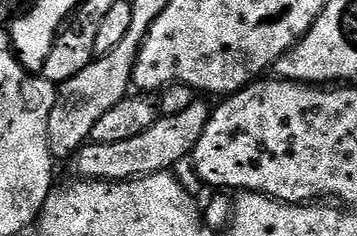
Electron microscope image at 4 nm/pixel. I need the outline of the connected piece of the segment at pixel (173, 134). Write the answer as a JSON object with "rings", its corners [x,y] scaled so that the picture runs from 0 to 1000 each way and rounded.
{"rings":[[[543,419],[521,470],[499,470],[485,496],[451,492],[398,572],[375,572],[375,589],[353,589],[353,606],[238,606],[207,657],[213,682],[210,746],[252,767],[359,767],[384,750],[420,746],[479,720],[504,678],[524,669],[549,627],[555,589],[566,589],[566,555],[577,555],[577,521],[588,492],[588,445],[580,424]]]}

